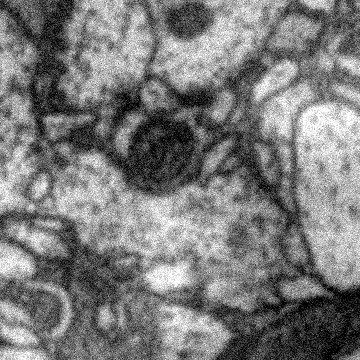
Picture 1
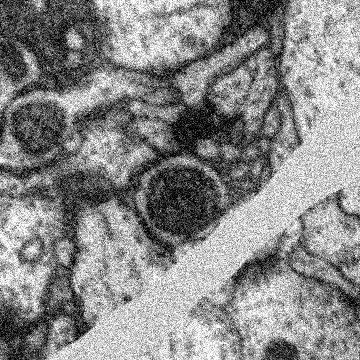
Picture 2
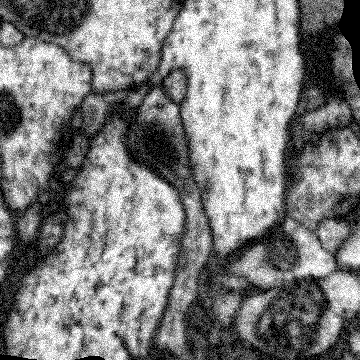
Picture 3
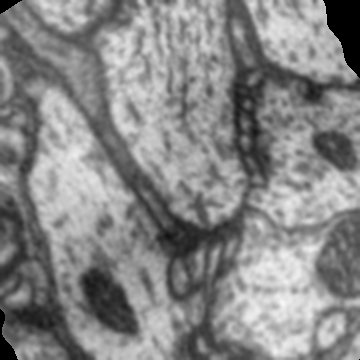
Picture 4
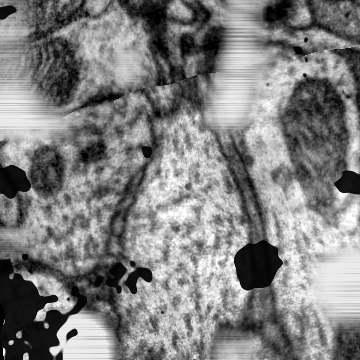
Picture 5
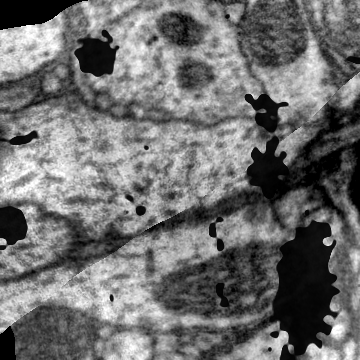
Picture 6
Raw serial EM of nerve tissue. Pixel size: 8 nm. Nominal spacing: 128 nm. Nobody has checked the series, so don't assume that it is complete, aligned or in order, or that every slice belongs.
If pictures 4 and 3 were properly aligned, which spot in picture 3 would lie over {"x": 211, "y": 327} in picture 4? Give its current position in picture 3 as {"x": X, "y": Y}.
{"x": 171, "y": 12}

